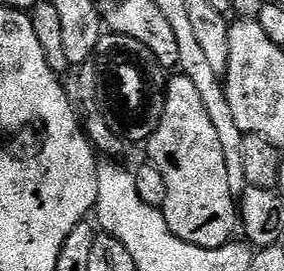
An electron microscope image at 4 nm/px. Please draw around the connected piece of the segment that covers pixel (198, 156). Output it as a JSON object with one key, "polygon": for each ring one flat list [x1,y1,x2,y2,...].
{"polygon":[[184,75,173,76,177,77,171,78,169,86,164,86,163,89,165,106,159,119,159,127,147,142,148,160,159,167,159,171,163,171,163,179,167,182,167,199,163,206,167,227,171,227,171,231,179,239,195,247,221,249,234,240,233,228,236,230,239,225,239,205,227,181,227,164,222,144,219,143,219,134,207,115,207,108,203,105,198,88]]}

